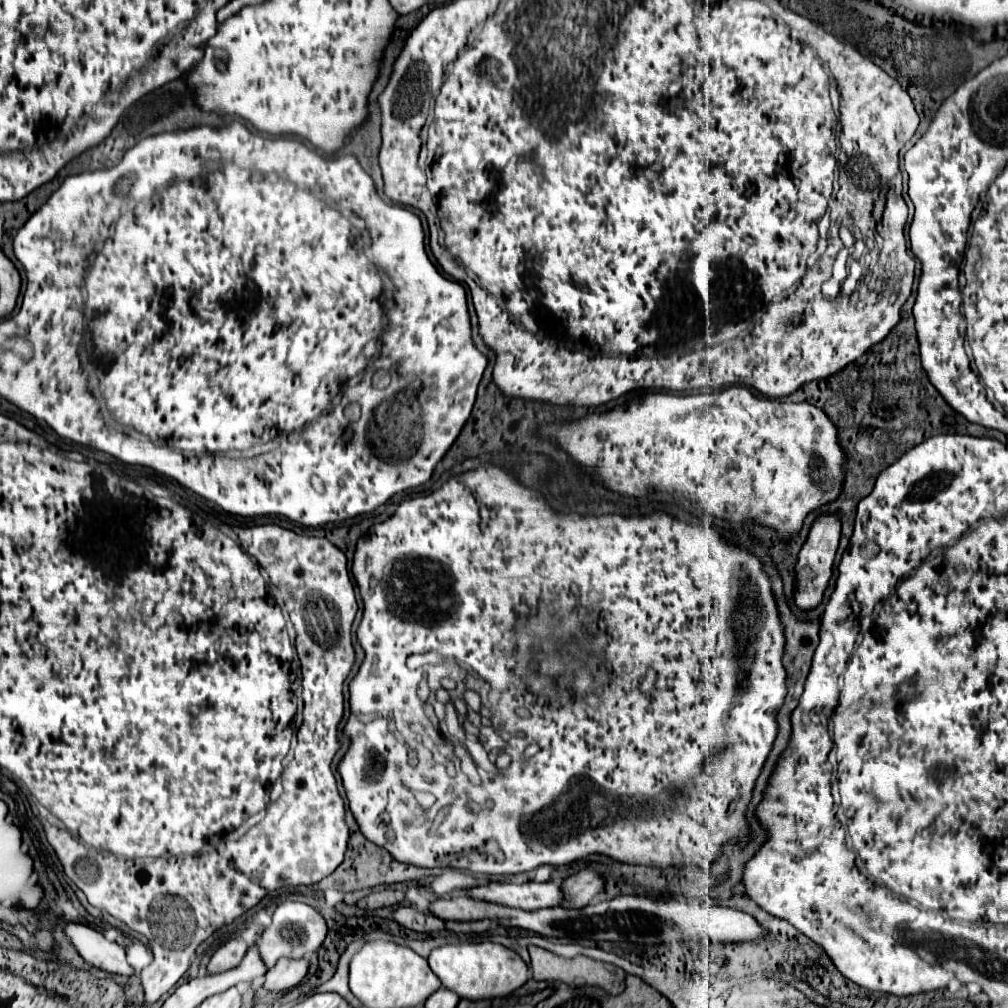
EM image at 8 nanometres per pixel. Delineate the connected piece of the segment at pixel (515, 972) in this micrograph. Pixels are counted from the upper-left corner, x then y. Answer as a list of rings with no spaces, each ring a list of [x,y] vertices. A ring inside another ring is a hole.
[[[460,941],[436,947],[432,949],[428,963],[446,989],[470,1001],[504,997],[514,989],[518,989],[520,985],[524,985],[528,979],[528,967],[520,959],[520,955],[492,941]]]

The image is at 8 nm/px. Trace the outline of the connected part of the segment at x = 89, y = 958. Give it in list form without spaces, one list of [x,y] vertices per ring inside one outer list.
[[[66,923],[64,935],[70,939],[74,949],[86,963],[108,973],[134,975],[134,969],[126,963],[124,949],[118,943],[110,943],[96,929],[82,923]]]

